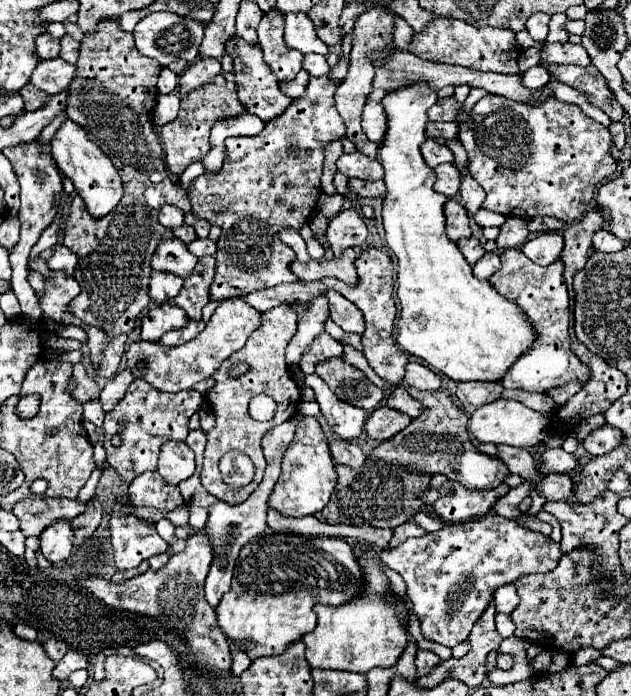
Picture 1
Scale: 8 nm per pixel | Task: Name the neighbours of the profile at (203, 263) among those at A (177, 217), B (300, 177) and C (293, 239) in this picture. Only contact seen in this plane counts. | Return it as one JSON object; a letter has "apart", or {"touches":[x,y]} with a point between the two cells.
{"A":"apart","B":{"touches":[213,278]},"C":"apart"}

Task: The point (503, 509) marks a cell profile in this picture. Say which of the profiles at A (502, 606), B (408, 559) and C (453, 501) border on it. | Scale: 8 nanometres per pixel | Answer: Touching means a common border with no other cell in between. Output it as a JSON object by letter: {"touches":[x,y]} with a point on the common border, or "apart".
{"A":"apart","B":{"touches":[503,516]},"C":{"touches":[499,498]}}

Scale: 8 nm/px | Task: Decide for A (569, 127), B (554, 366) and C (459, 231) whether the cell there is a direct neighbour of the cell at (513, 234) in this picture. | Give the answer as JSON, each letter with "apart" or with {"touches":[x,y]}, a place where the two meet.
{"A":{"touches":[518,217]},"B":{"touches":[509,248]},"C":"apart"}

